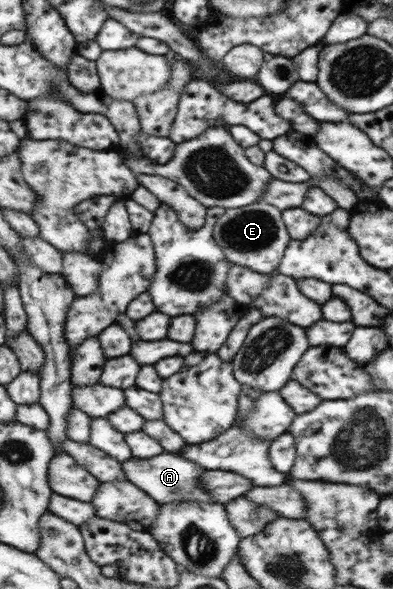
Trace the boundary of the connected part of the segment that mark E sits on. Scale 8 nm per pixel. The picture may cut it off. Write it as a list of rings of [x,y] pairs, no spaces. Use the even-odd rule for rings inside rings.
[[[261,201],[241,208],[226,209],[214,224],[212,235],[225,258],[233,265],[267,275],[273,274],[279,266],[291,239],[282,219],[282,210]]]

